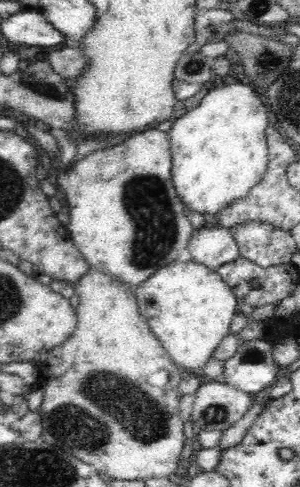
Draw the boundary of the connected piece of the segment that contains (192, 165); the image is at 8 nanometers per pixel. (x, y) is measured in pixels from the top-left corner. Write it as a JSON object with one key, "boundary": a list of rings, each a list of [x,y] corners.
{"boundary":[[[230,82],[224,83],[224,86],[208,86],[208,92],[198,106],[175,118],[168,134],[172,153],[172,182],[182,203],[191,211],[202,215],[216,214],[232,201],[250,192],[262,180],[267,169],[268,125],[268,106],[256,94],[254,85]]]}

